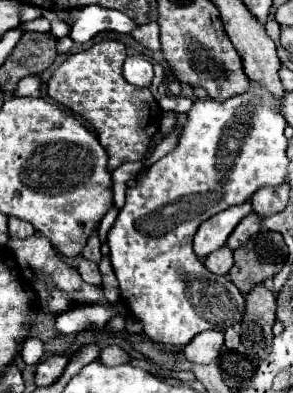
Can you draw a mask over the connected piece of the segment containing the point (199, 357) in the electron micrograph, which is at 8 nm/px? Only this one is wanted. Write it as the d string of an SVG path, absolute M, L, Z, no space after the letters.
M219 330L201 332L193 338L193 342L189 342L183 348L187 360L197 362L197 364L207 364L215 360L221 354L221 350L223 350L223 334Z

